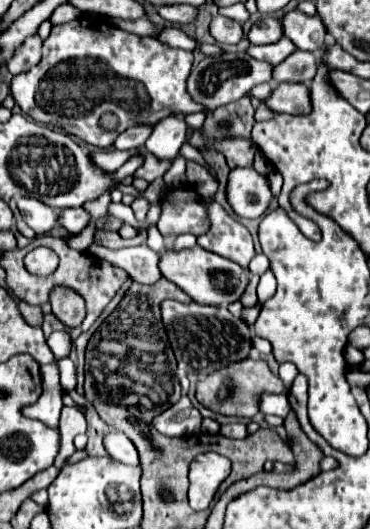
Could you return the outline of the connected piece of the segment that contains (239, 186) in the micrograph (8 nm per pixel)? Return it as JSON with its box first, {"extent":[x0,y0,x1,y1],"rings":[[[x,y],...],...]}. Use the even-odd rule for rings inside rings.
{"extent":[227,169,271,219],"rings":[[[233,169],[227,181],[227,203],[245,219],[257,219],[271,201],[271,189],[255,169]]]}

